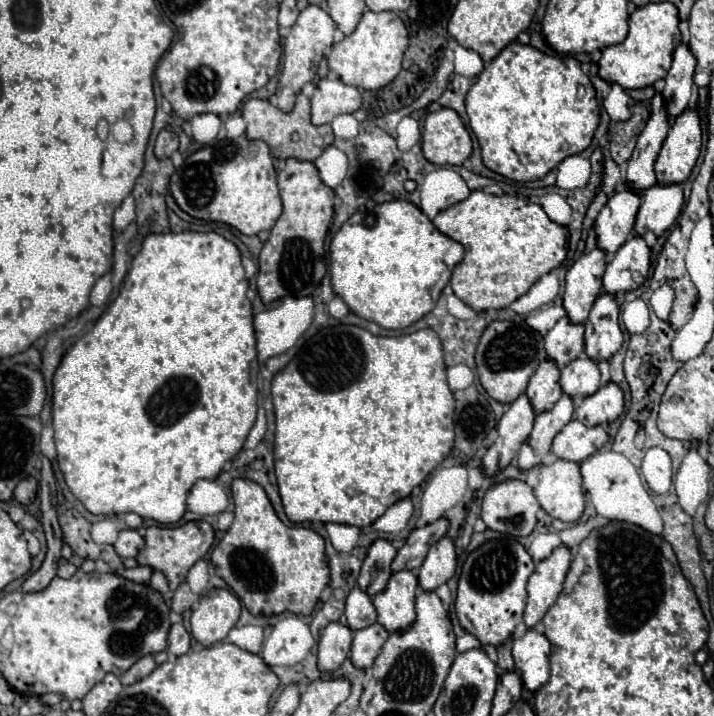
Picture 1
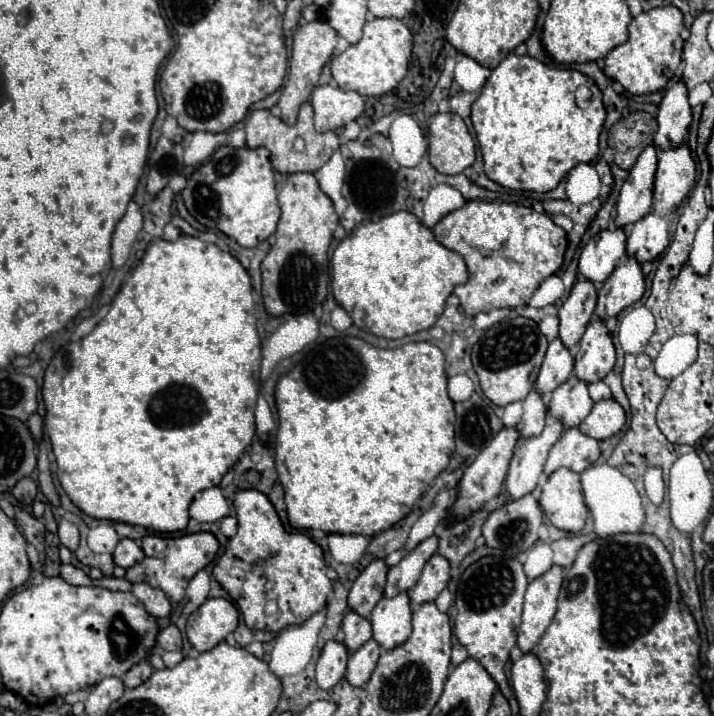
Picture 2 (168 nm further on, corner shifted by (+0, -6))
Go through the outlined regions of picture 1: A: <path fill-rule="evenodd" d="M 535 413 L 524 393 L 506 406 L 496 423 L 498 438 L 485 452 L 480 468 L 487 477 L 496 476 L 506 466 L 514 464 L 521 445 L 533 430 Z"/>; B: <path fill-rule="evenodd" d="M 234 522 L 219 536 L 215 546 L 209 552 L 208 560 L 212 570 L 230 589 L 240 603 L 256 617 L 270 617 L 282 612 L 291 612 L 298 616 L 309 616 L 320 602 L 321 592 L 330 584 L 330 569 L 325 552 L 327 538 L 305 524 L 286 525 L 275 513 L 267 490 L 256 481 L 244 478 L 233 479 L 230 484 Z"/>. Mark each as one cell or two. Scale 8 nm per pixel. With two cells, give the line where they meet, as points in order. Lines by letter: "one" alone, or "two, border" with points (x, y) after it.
A: one
B: one

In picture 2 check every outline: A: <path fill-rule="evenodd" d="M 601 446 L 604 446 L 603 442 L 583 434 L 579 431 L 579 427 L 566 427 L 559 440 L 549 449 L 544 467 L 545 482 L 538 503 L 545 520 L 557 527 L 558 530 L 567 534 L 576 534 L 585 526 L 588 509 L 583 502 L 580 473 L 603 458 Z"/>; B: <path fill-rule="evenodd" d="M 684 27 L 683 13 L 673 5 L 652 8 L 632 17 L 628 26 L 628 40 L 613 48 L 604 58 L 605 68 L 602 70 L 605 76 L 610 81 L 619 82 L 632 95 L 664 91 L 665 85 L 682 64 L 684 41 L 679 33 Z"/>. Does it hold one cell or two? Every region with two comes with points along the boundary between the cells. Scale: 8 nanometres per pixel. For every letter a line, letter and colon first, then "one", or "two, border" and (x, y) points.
A: two, border (579, 473), (568, 467), (559, 467), (544, 476)
B: one

